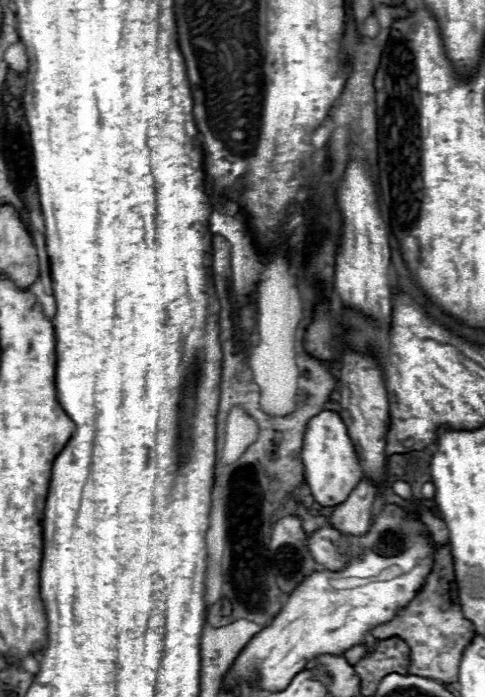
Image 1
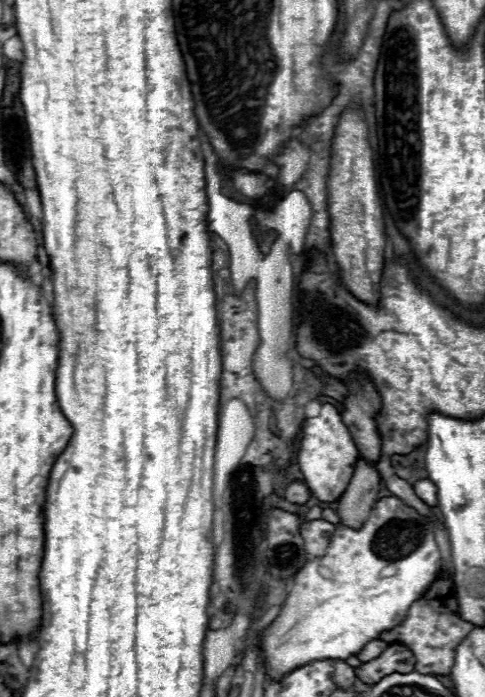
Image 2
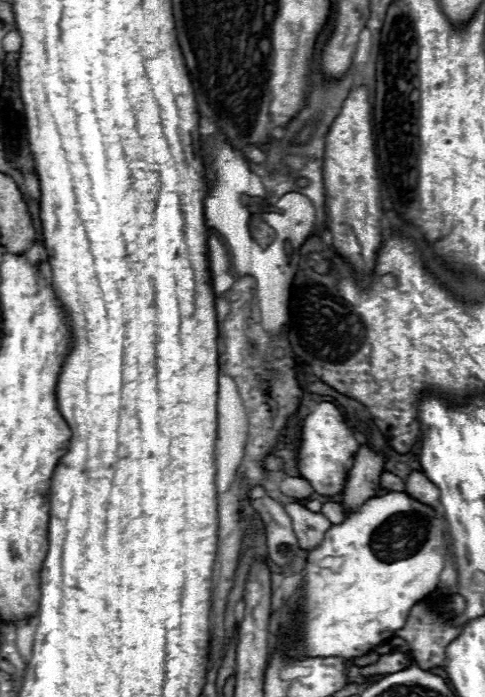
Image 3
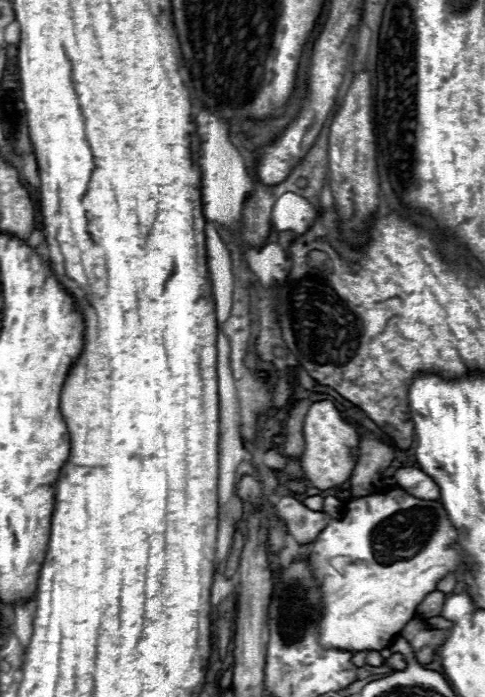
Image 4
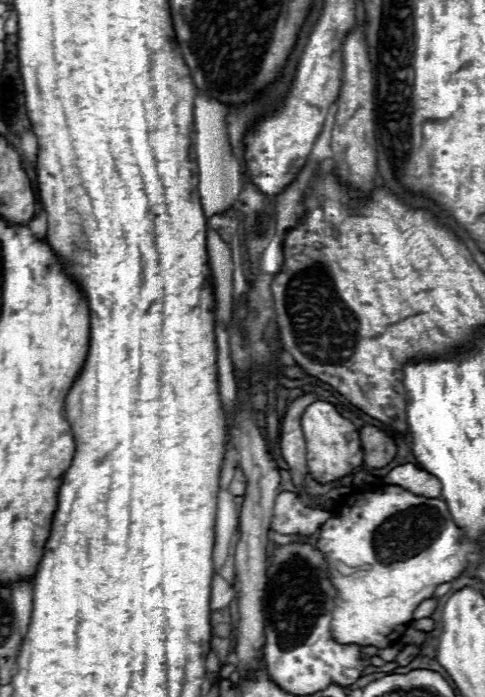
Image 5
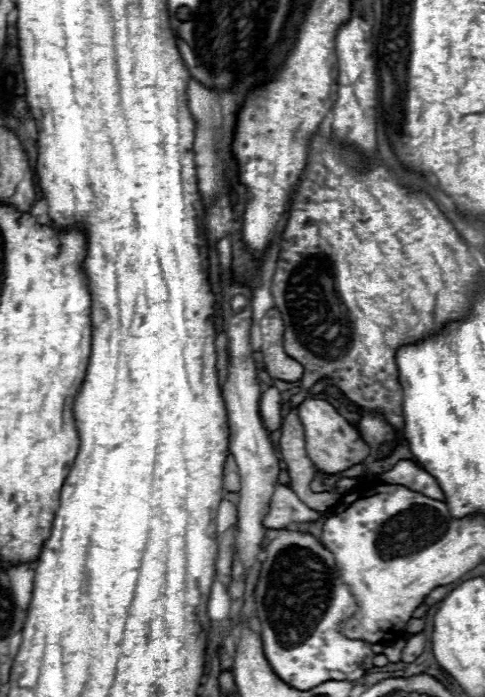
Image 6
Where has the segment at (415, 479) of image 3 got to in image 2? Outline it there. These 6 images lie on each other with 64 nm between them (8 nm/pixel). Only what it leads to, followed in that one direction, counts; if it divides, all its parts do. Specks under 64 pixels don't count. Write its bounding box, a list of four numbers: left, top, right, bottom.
[416,480,436,506]

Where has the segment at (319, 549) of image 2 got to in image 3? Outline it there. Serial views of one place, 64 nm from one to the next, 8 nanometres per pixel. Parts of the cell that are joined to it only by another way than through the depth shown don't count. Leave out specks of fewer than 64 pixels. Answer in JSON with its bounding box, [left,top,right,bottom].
[284,502,332,550]

